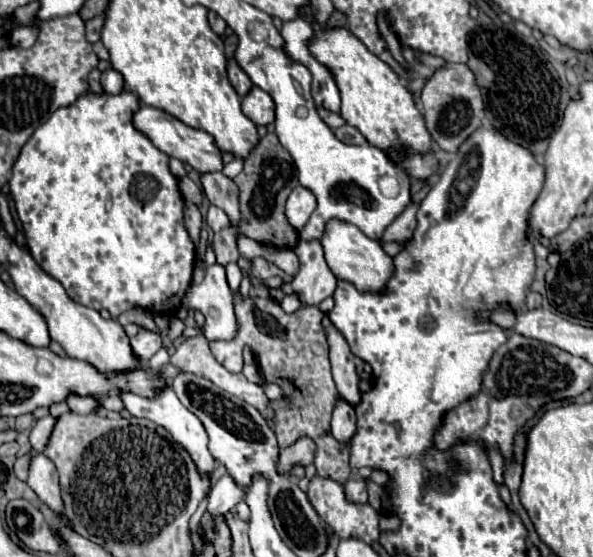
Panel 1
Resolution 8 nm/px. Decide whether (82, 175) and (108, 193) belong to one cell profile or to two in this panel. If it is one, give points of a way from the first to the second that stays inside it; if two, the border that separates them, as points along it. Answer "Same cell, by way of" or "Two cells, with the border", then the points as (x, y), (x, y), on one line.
Same cell, by way of (94, 185)

